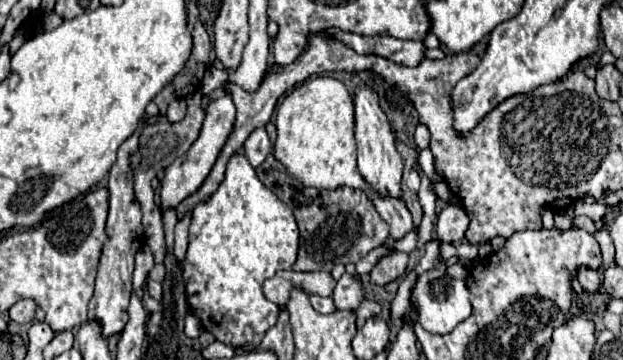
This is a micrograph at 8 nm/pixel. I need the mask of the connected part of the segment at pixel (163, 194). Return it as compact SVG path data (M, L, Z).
M231 80L223 82L225 96L217 98L217 100L213 100L209 104L207 116L205 116L205 122L203 122L203 128L201 128L201 134L195 140L195 144L165 170L165 176L161 180L161 190L159 190L161 210L163 212L169 210L169 208L177 208L185 198L189 198L193 192L197 192L197 188L201 188L201 184L209 176L209 172L211 172L211 168L215 164L215 158L221 152L221 148L223 148L223 144L225 144L231 128L233 128L233 122L235 122L235 104L233 104L231 92L227 88L229 84L231 84Z

